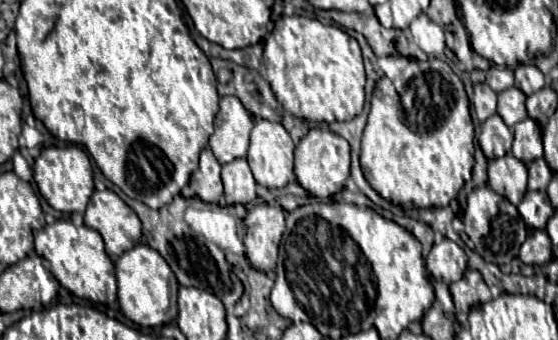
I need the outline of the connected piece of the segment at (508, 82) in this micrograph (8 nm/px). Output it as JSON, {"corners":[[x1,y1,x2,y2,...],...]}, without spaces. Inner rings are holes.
{"corners":[[491,67,487,71,485,83,489,83,489,87,493,87,493,91,501,93,501,91,513,87,513,71,511,69,501,69,501,67]]}

